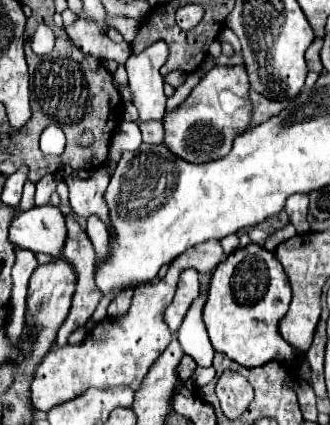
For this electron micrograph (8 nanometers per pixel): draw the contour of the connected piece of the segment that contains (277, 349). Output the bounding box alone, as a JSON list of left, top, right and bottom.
[203,242,301,368]

